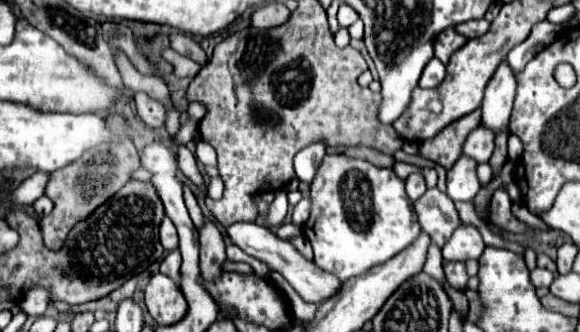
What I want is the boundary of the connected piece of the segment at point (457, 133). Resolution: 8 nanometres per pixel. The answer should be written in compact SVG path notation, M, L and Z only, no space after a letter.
M479 109L463 115L461 119L447 125L437 137L423 141L419 145L419 155L443 165L445 169L451 169L453 163L463 153L461 149L463 149L463 143L465 143L467 135L479 125L479 121L481 121L481 111Z

